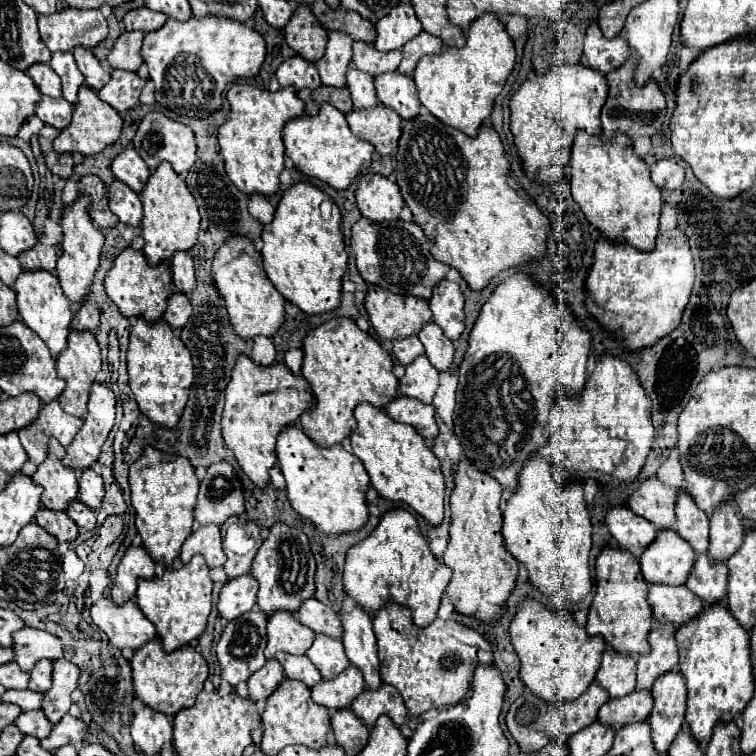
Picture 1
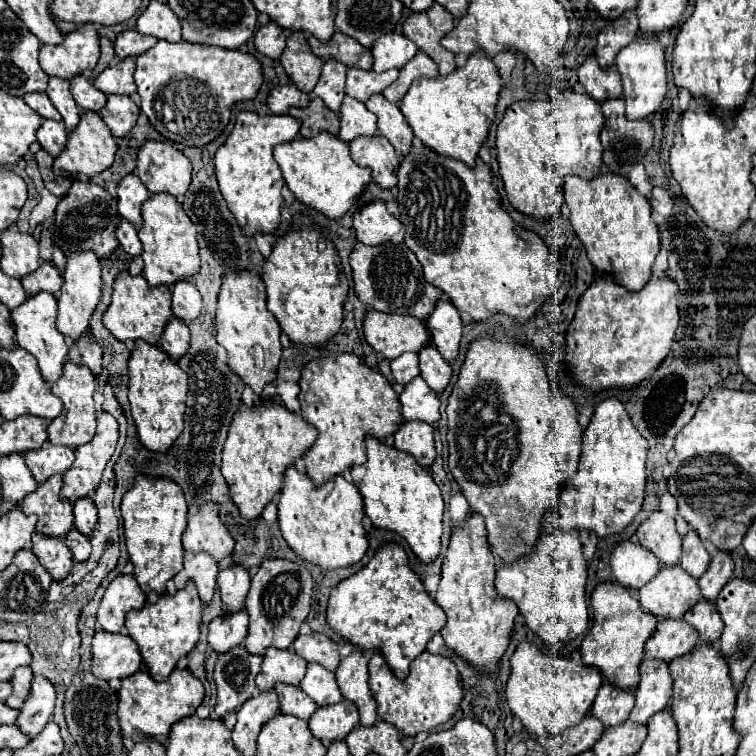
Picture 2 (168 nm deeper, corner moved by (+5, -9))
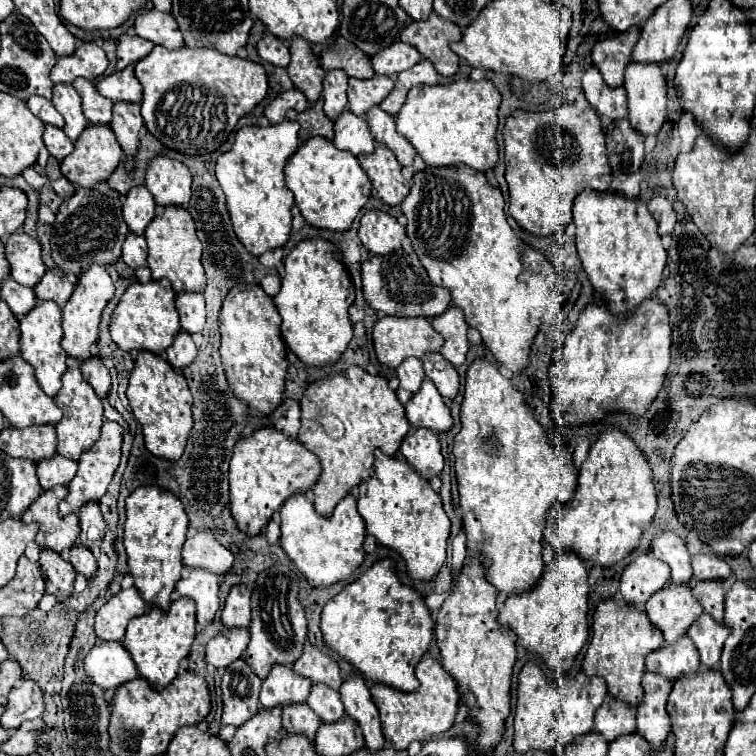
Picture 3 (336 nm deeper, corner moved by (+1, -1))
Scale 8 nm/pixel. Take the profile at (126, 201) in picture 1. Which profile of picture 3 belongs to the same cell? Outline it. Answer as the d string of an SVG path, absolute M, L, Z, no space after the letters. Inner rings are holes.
M129 234L125 238L125 242L123 242L123 260L131 268L147 264L147 242L145 242L145 236Z

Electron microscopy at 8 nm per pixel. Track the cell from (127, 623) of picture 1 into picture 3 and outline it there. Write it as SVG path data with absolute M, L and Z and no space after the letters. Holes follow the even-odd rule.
M99 642L85 658L87 676L101 688L117 688L139 676L129 650L121 642Z

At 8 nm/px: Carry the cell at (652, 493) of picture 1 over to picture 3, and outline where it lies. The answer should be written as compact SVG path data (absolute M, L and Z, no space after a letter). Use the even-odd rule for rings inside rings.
M663 530L663 532L657 532L655 538L653 538L653 544L649 548L649 552L667 562L669 568L671 568L671 580L673 582L691 582L691 564L689 564L689 552L687 552L687 546L685 542L673 532L673 530Z

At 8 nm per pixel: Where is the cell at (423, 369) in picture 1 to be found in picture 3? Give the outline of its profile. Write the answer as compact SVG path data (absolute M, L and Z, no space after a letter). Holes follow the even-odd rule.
M429 378L423 380L419 392L415 392L411 400L405 404L405 412L407 420L417 428L425 426L435 432L445 432L453 426L449 408Z

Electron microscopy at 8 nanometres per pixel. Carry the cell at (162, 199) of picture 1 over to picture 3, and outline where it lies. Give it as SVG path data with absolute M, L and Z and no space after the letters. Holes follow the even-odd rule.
M167 206L161 214L157 214L149 226L145 228L145 238L149 244L147 264L151 268L153 280L167 278L175 292L193 290L201 292L205 288L205 270L201 264L201 242L195 232L195 222L185 208Z

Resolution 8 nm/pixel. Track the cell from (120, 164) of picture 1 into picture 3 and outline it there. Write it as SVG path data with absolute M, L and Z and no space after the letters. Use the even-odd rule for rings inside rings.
M135 186L133 190L129 190L123 204L123 218L129 230L143 234L143 230L155 216L155 208L157 204L145 186Z

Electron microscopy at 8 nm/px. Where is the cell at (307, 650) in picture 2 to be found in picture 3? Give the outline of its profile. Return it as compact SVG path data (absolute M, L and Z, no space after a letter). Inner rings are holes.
M311 644L305 646L301 658L293 664L293 668L299 674L305 674L313 682L325 682L327 686L333 686L335 690L341 686L341 670L337 660L333 660L329 654L321 652L319 646Z

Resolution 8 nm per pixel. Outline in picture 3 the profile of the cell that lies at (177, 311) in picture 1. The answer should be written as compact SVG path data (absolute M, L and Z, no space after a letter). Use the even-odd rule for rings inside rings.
M181 330L177 336L175 336L175 342L165 350L165 358L171 366L183 370L185 366L189 366L189 362L193 362L193 358L197 356L197 346L191 338L189 332Z

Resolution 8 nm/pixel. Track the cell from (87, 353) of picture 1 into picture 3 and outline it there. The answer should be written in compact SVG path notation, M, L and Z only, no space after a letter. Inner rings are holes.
M67 368L67 372L61 378L61 384L63 386L55 396L57 406L63 410L63 418L55 424L57 438L59 438L57 452L67 456L67 458L79 460L79 454L83 450L89 450L91 444L99 436L99 428L101 428L101 422L103 422L103 400L95 394L93 386L83 378L79 368Z

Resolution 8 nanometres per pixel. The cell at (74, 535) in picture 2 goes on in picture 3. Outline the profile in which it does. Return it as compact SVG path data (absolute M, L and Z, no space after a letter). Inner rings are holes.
M75 544L71 550L69 550L69 562L73 564L73 568L77 572L81 572L87 580L95 576L97 572L97 560L93 556L93 552L83 546L83 544Z

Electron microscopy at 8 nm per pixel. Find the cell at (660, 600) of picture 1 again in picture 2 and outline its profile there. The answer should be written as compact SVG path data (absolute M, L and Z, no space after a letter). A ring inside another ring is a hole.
M667 618L657 624L655 634L645 646L645 658L657 658L671 662L673 658L687 656L699 642L697 630L693 630L685 620Z

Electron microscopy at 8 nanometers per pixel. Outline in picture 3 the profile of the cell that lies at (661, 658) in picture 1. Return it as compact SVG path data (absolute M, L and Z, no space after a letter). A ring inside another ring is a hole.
M655 672L643 674L645 698L637 706L637 732L649 740L649 748L659 748L671 732L671 718L667 714L667 698L671 682Z

